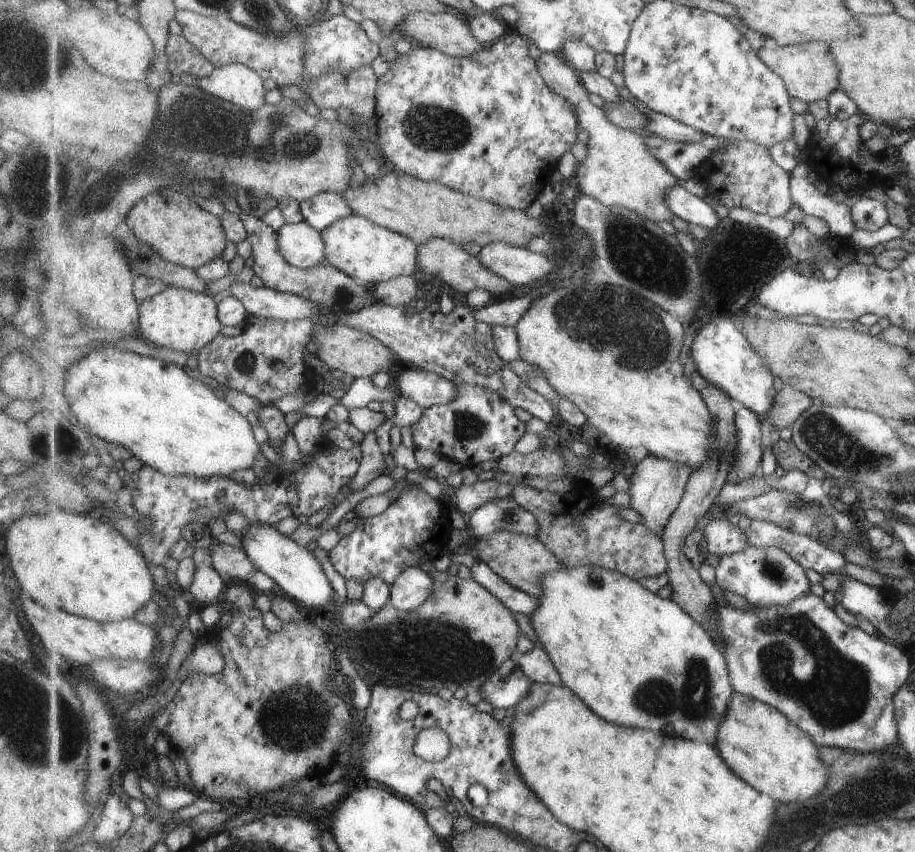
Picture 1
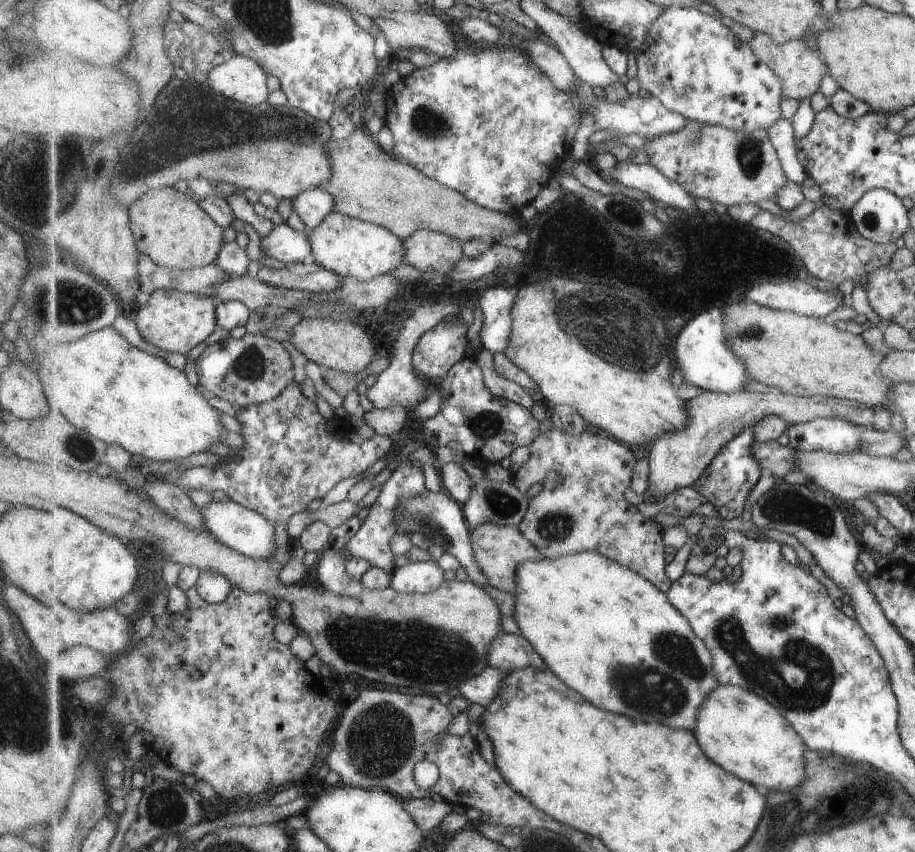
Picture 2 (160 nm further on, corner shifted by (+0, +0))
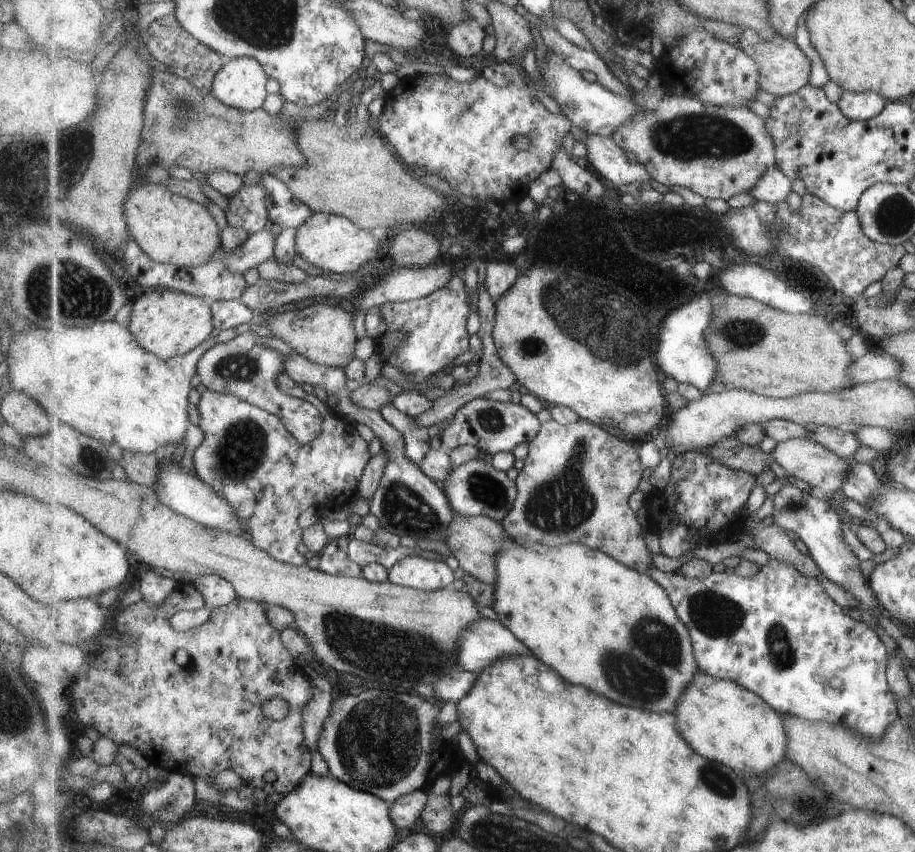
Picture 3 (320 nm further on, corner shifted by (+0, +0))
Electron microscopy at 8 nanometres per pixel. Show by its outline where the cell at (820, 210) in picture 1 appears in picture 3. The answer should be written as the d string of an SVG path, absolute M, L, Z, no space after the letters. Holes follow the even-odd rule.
M775 167L767 170L767 174L757 182L753 190L749 190L748 194L751 194L755 201L781 204L786 202L789 192L793 192L793 180Z

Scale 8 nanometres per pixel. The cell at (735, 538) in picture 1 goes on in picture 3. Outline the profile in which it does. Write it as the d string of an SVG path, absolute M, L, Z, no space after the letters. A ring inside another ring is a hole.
M769 556L769 562L760 566L759 572L752 577L738 577L737 575L730 576L726 573L714 572L711 577L705 580L690 579L679 573L665 573L656 567L648 572L648 575L661 583L665 587L669 596L672 598L673 606L676 607L679 618L689 628L689 632L694 644L695 658L697 659L700 670L705 674L713 675L717 678L729 679L738 683L741 686L756 692L761 695L776 711L782 715L785 713L797 715L801 718L806 718L810 721L829 721L832 723L843 723L848 729L853 729L859 734L862 734L870 741L876 741L882 737L885 727L892 723L897 717L897 708L895 708L894 694L889 692L888 680L885 680L885 648L879 642L877 634L873 629L863 622L856 621L849 615L841 612L841 606L825 592L825 588L819 580L808 576L803 576L799 569L796 569L792 564L783 562L782 560Z

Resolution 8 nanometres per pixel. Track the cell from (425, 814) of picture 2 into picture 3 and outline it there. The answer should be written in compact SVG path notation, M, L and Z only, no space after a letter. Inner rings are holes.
M419 789L400 796L390 806L390 817L397 828L410 828L417 820L421 820L421 813L430 799L428 789Z

